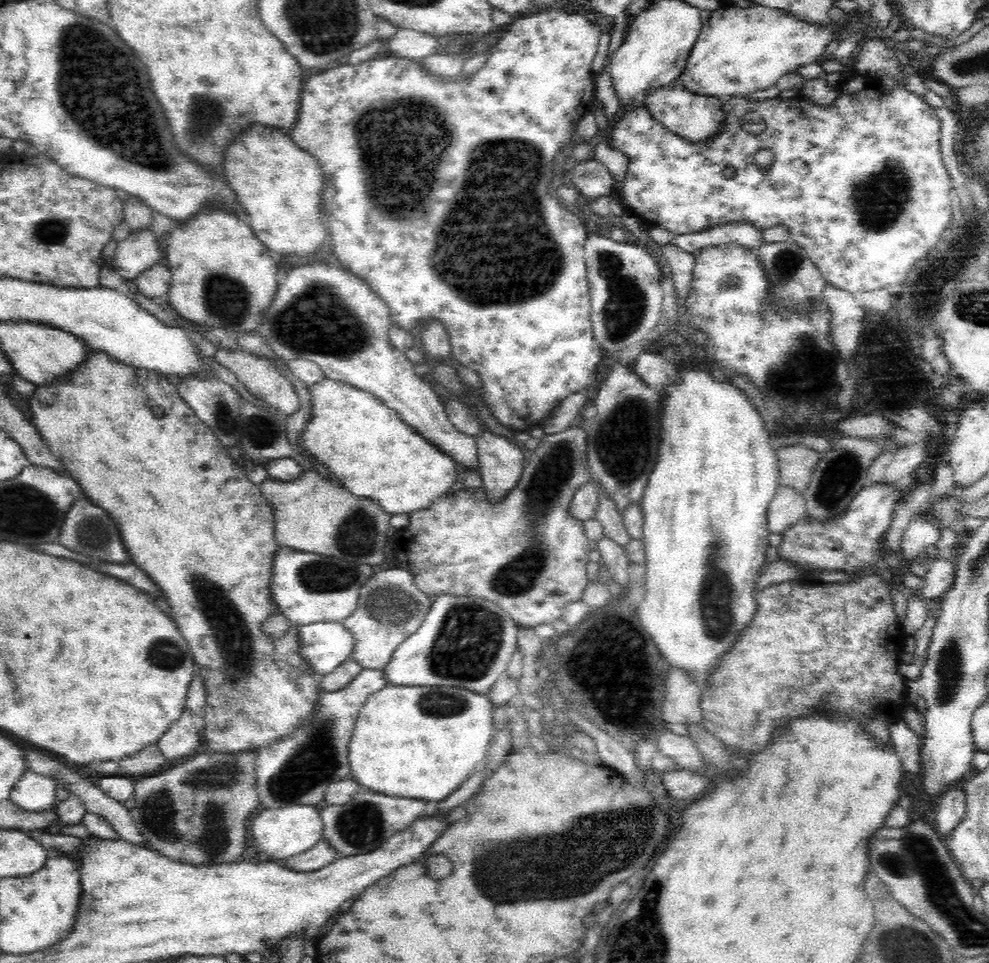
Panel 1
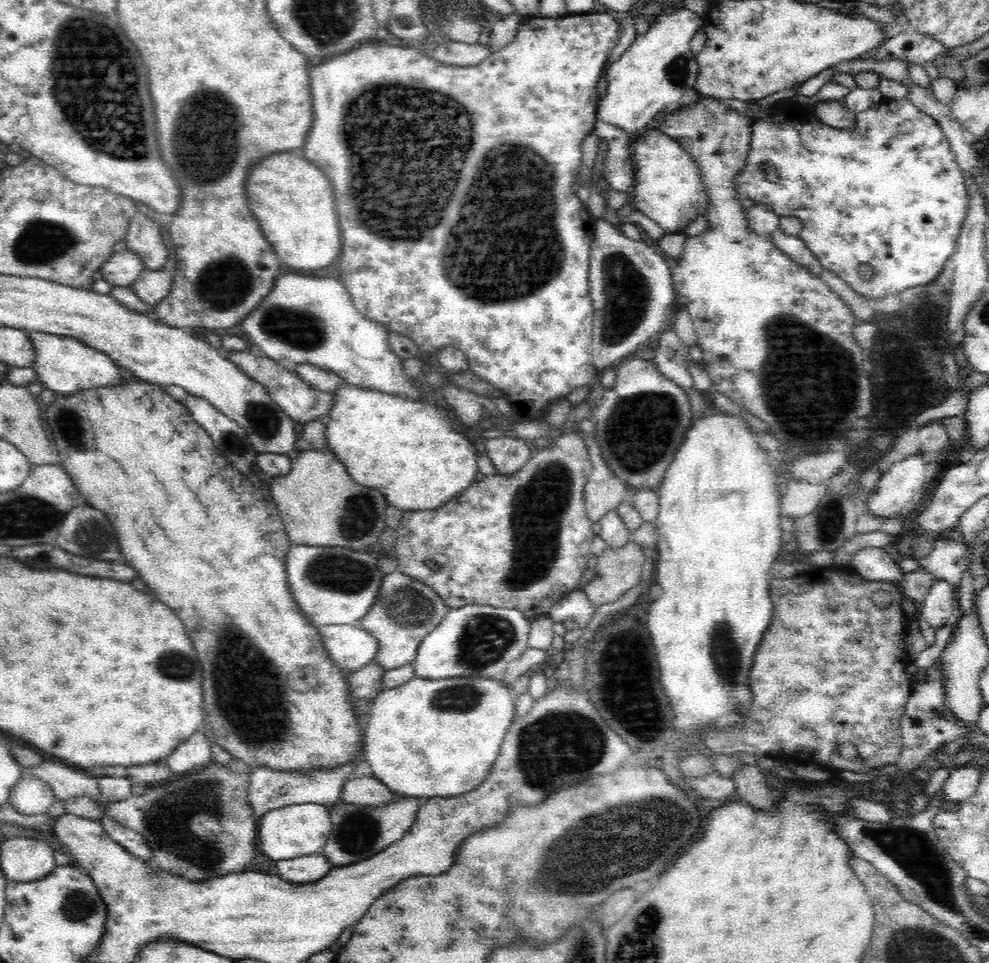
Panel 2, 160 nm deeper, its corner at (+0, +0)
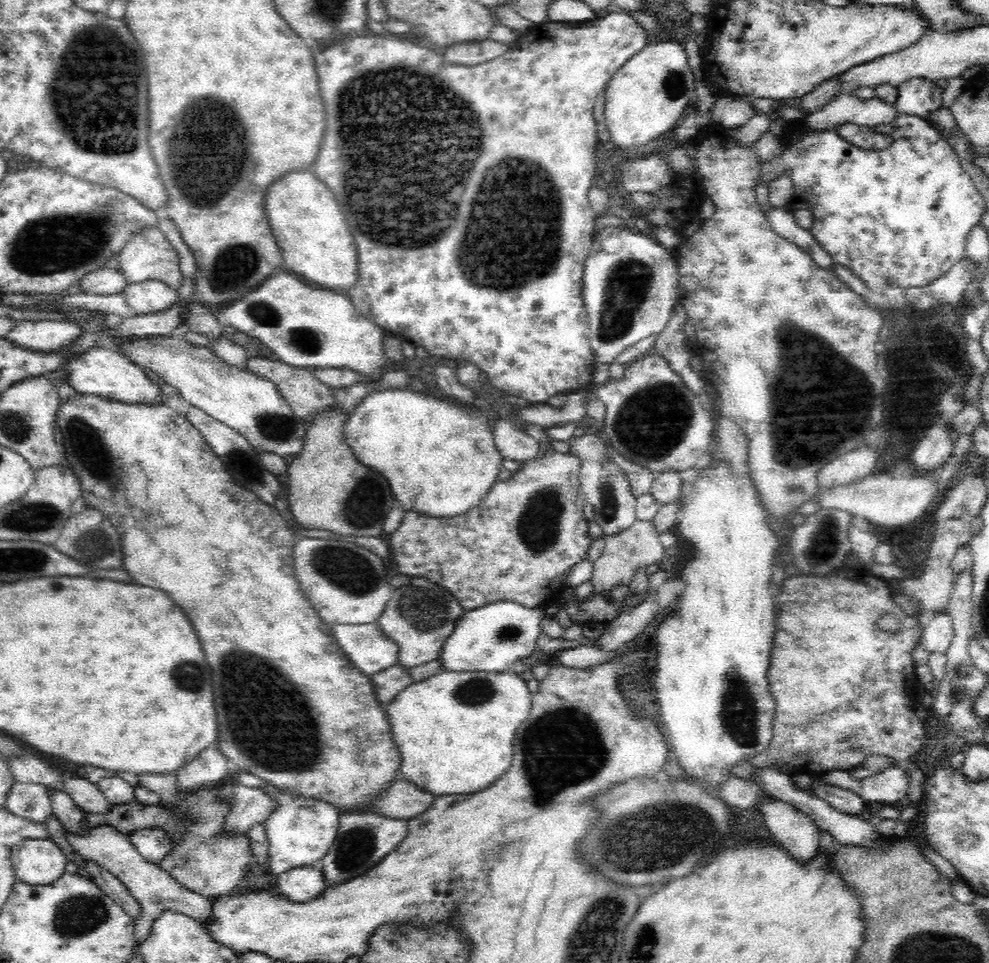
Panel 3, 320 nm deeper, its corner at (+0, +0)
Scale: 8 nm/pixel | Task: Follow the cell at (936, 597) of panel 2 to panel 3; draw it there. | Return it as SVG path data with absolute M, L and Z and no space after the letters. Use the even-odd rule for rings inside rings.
M942 610L936 616L930 616L928 624L923 628L921 644L926 652L945 654L952 644L952 636L954 636L952 617L948 610Z

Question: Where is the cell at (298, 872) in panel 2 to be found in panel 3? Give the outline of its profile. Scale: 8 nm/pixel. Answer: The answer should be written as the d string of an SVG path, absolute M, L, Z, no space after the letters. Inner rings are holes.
M317 864L286 870L277 878L280 895L292 902L317 900L326 890L326 880Z

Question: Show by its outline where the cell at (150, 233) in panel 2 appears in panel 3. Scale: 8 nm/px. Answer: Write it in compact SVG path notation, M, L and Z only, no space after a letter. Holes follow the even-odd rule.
M157 226L142 228L140 232L132 236L118 255L119 270L120 273L124 274L124 277L126 277L126 283L128 283L128 285L156 280L164 282L164 284L168 285L168 287L174 289L174 291L178 291L180 295L183 295L183 293L179 291L179 289L183 286L183 274L180 269L180 257L178 257L178 252L176 252L174 247L171 246L170 241L166 238L164 232L162 232Z

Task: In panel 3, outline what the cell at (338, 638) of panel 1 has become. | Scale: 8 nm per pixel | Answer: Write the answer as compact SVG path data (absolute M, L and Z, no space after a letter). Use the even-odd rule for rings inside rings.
M378 623L330 626L335 642L350 663L372 677L398 663L398 644L384 634Z

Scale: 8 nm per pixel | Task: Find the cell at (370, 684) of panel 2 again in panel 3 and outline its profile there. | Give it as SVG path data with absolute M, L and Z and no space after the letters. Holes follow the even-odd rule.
M394 664L394 666L374 674L370 679L372 679L372 685L376 689L376 697L380 699L382 706L388 706L390 702L394 702L396 696L404 688L414 684L414 679L410 677L408 668L400 664Z

